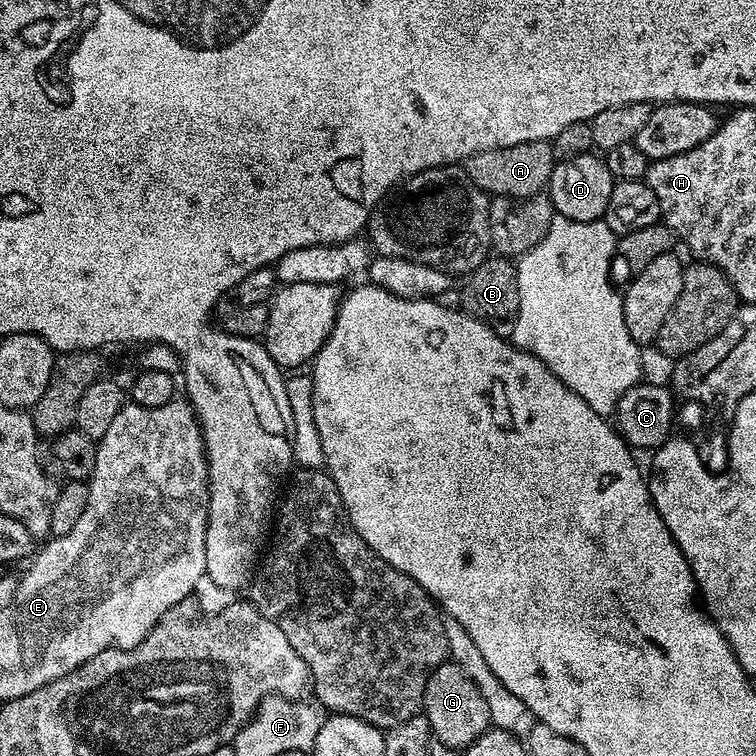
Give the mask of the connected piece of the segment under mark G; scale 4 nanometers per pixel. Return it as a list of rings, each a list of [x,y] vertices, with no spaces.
[[[445,662],[432,671],[426,682],[422,714],[430,722],[430,730],[435,739],[451,748],[466,749],[490,727],[490,710],[482,690],[462,669],[454,663]]]

